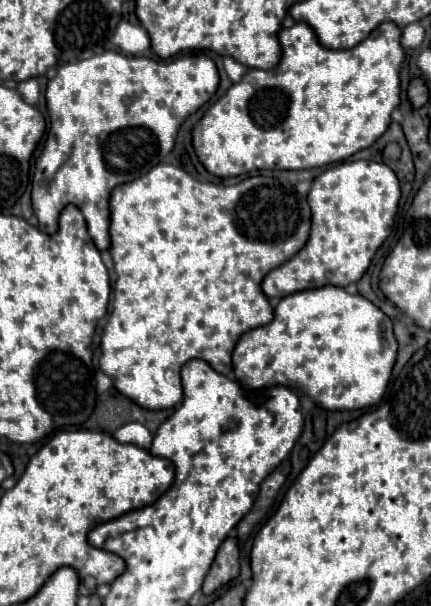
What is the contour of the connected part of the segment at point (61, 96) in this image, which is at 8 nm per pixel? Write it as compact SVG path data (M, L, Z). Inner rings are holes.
M106 51L102 55L94 55L90 59L84 59L84 61L72 63L72 65L62 65L58 69L56 77L48 83L48 89L46 89L46 105L48 105L48 115L50 115L50 121L52 121L52 133L48 133L46 145L42 149L42 155L36 159L36 173L34 173L34 179L32 179L32 207L34 207L34 213L36 213L38 221L40 221L40 229L44 233L48 233L48 235L54 235L58 231L58 215L60 215L60 211L66 205L76 205L86 217L88 233L90 233L94 245L100 251L108 251L110 249L110 233L108 233L108 229L110 229L110 193L112 193L112 189L122 185L122 183L134 181L136 177L142 177L144 173L148 173L148 169L152 169L158 163L162 163L164 157L174 147L176 133L178 133L180 125L186 121L186 117L196 113L204 103L208 103L212 99L212 95L218 89L218 83L220 83L220 77L218 77L218 69L216 69L214 61L210 57L206 57L206 55L202 55L202 53L184 55L184 57L178 57L178 59L172 59L172 61L152 61L152 59L146 59L146 57L132 57L132 55L122 55L118 51Z

